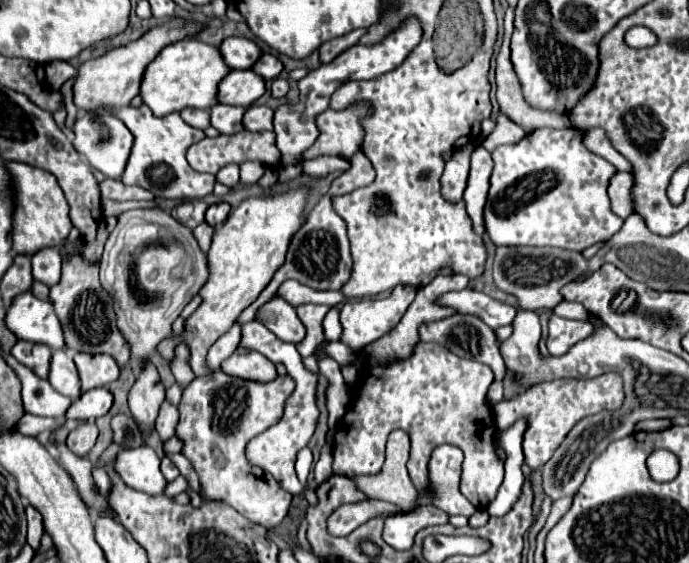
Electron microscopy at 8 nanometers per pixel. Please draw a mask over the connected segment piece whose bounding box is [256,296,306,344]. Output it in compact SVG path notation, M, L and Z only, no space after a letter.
M274 296L268 304L264 304L258 310L256 318L262 320L264 326L270 328L284 342L298 344L306 336L306 328L296 318L296 310L280 296Z

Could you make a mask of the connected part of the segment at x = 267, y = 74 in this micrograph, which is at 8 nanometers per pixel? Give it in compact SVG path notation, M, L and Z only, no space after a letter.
M264 54L264 56L254 64L252 70L254 70L256 74L260 74L262 78L272 80L272 78L276 78L276 76L284 70L284 66L282 66L282 62L280 62L276 56L272 56L272 54Z

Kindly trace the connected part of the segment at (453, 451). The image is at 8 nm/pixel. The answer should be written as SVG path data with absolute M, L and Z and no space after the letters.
M444 444L438 446L432 452L430 458L430 486L434 498L426 498L426 494L420 494L418 506L422 504L432 504L446 514L462 514L470 518L476 510L474 506L458 492L458 482L460 482L460 472L462 472L462 460L464 454L456 446Z

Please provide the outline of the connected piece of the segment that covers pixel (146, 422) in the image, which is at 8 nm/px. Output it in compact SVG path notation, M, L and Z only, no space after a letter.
M146 364L144 370L136 376L136 382L128 394L130 412L138 422L142 436L150 434L150 430L154 428L160 404L164 402L164 394L166 394L166 388L160 382L160 376L154 364Z

